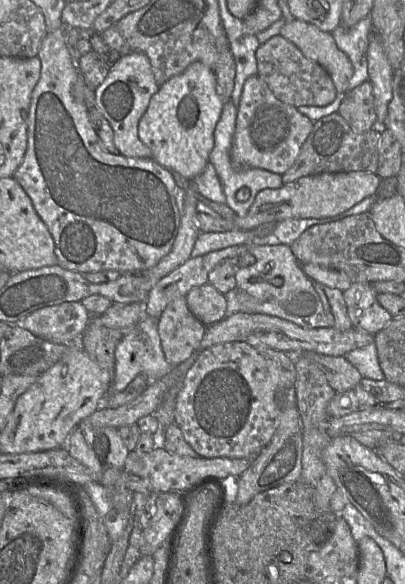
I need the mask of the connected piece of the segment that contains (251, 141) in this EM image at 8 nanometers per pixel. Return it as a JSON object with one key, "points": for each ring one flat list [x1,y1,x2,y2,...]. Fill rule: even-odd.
{"points":[[258,75,246,79,237,107,236,127,230,152,236,171,259,168,283,175,296,161,314,122,297,108,278,100]]}

